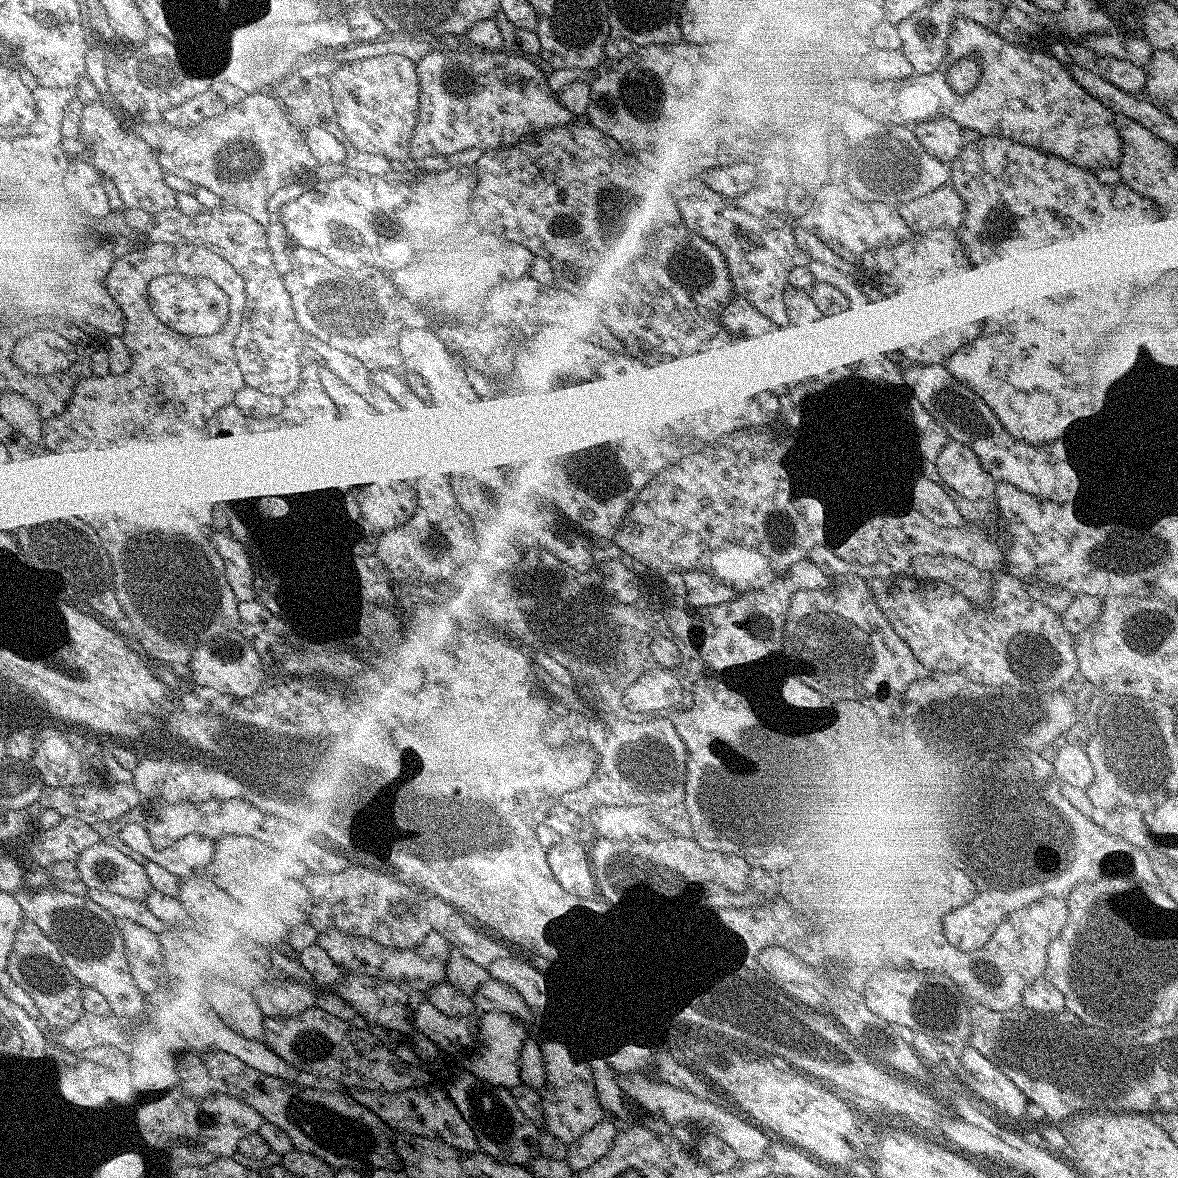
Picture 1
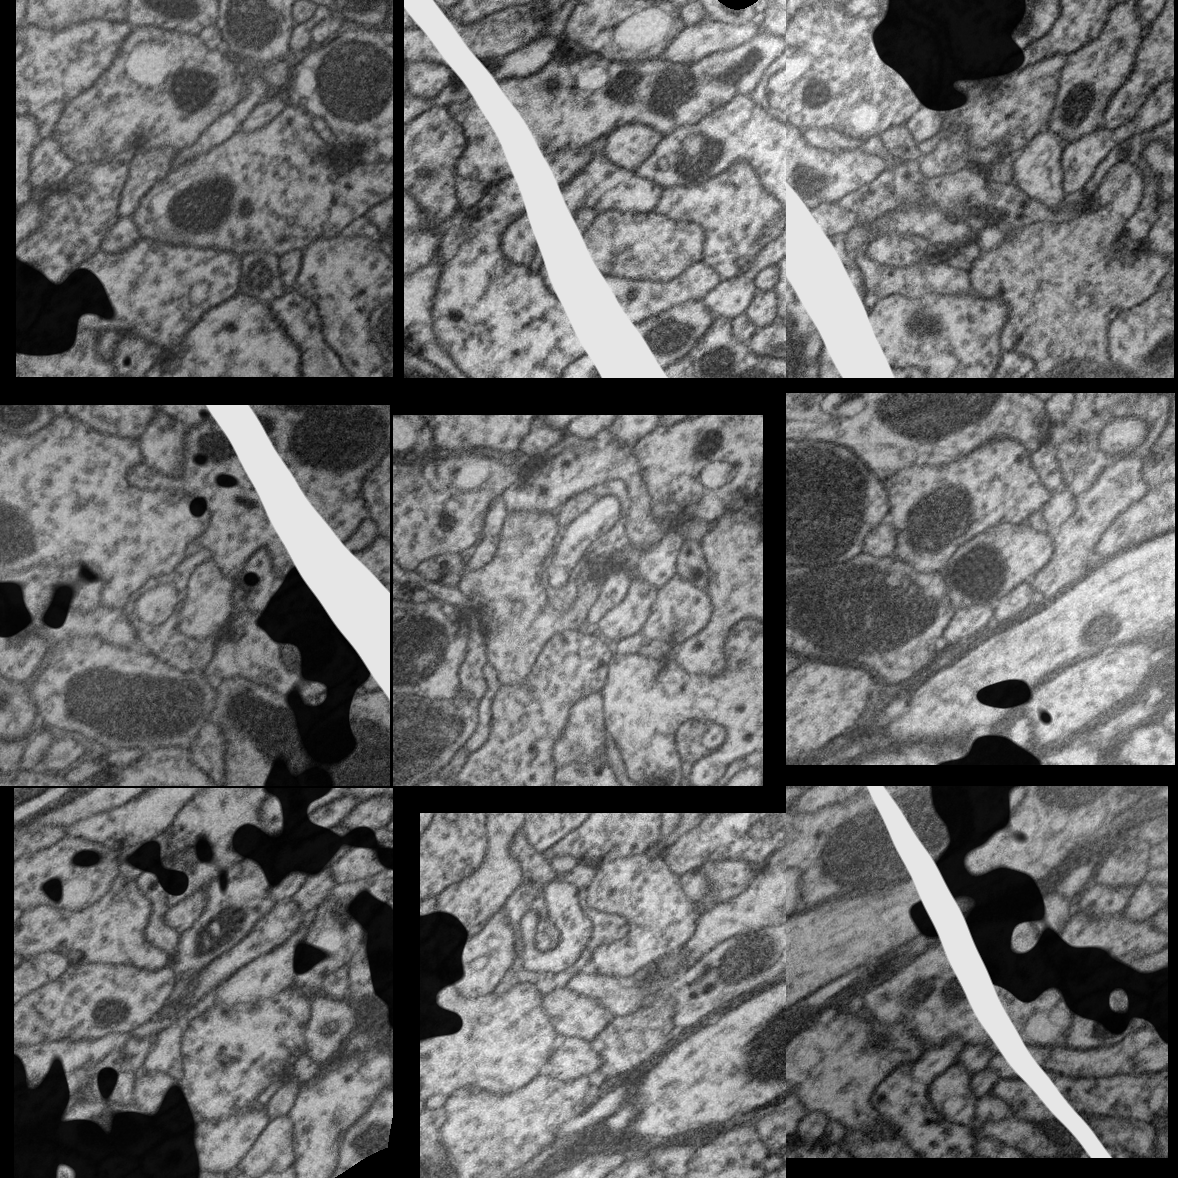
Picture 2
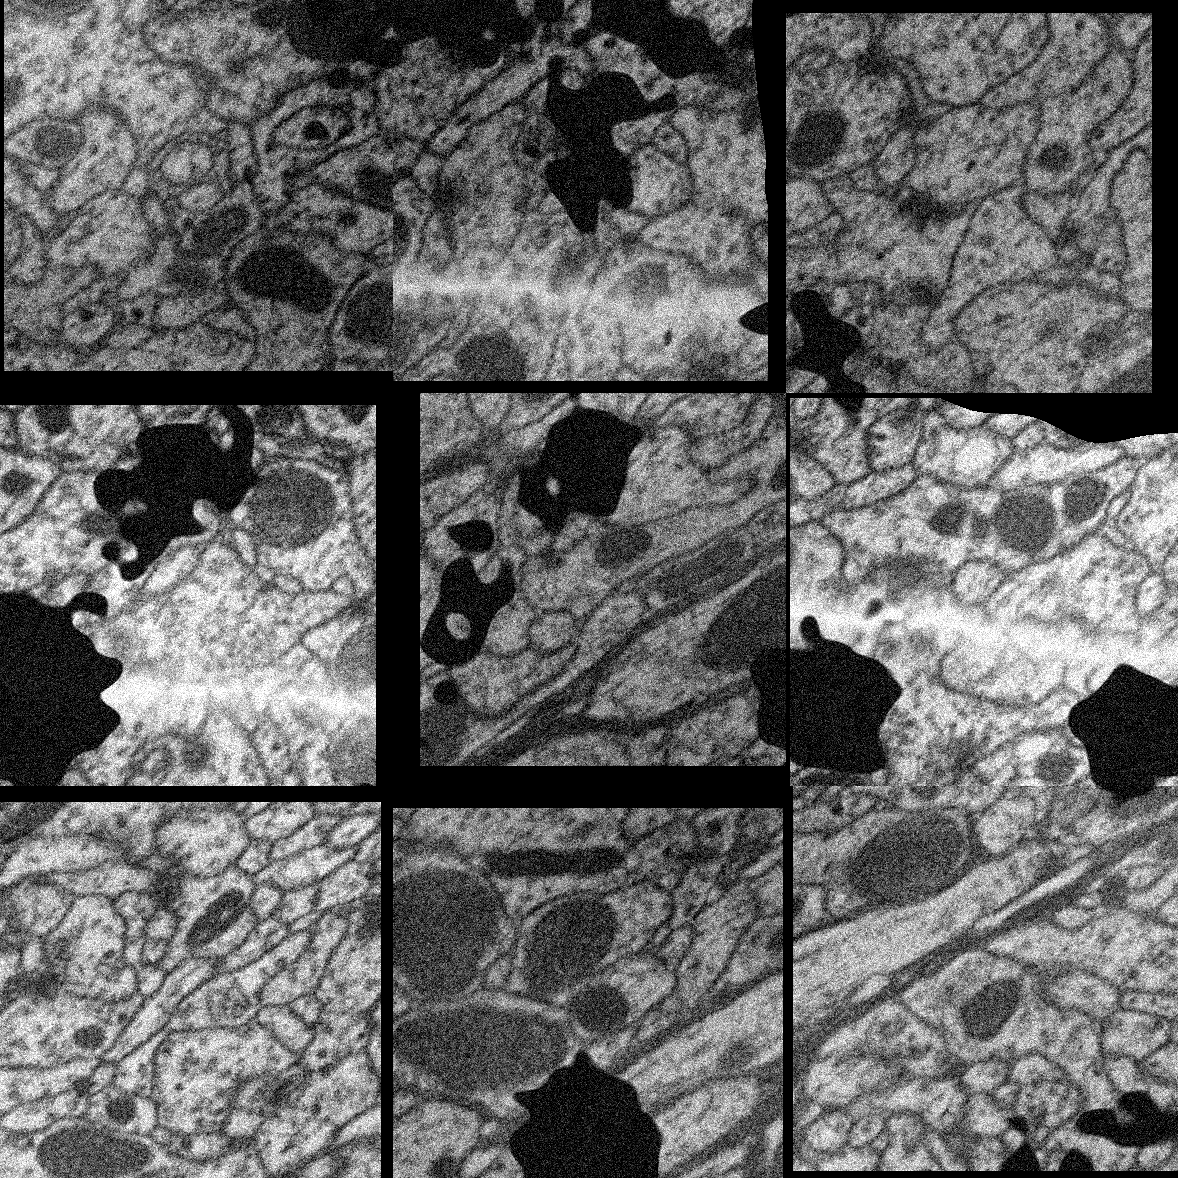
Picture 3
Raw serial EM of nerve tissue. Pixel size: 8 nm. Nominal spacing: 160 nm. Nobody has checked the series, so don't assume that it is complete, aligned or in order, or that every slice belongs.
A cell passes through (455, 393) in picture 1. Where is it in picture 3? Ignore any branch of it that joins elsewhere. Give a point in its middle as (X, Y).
(1061, 155)

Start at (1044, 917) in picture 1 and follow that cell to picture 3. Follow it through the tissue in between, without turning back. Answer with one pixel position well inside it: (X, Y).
(564, 943)

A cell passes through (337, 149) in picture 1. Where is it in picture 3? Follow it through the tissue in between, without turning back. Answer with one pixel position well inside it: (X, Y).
(393, 151)

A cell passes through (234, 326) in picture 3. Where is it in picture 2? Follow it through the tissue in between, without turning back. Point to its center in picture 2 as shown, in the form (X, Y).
(209, 753)

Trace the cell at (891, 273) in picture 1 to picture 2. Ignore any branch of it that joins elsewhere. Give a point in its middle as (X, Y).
(643, 246)

